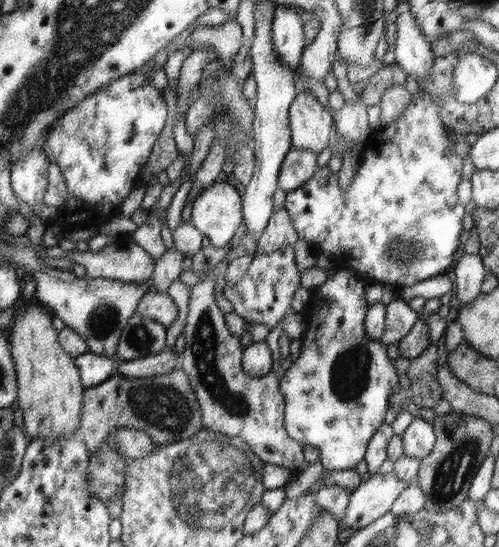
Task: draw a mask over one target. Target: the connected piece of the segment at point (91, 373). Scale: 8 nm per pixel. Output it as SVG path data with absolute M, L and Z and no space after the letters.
M86 352L75 357L74 363L78 368L84 388L101 385L104 381L118 374L118 361L92 352Z

